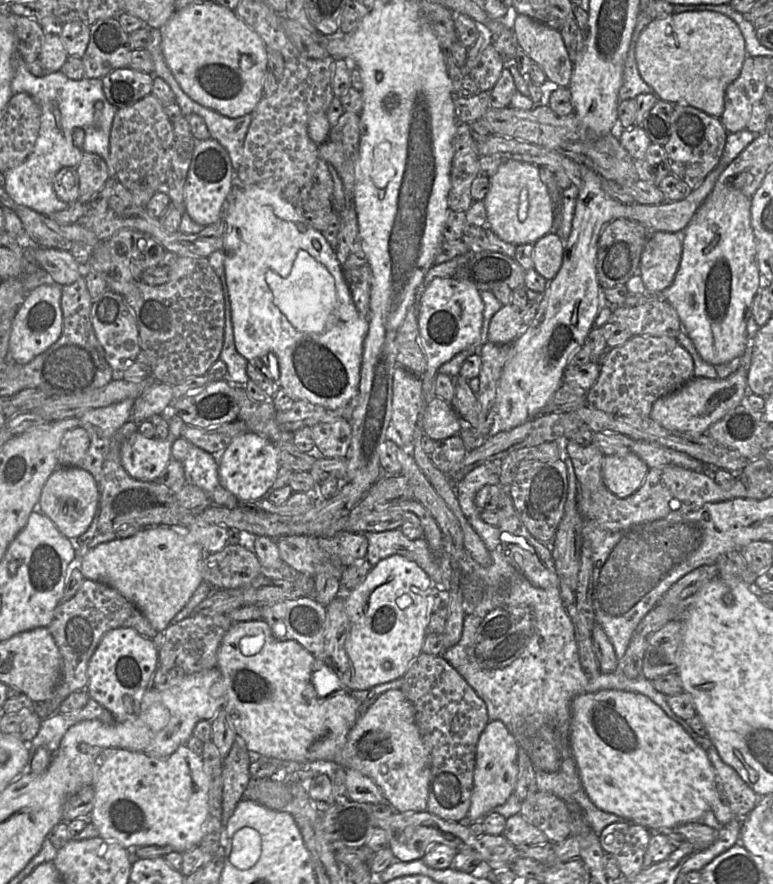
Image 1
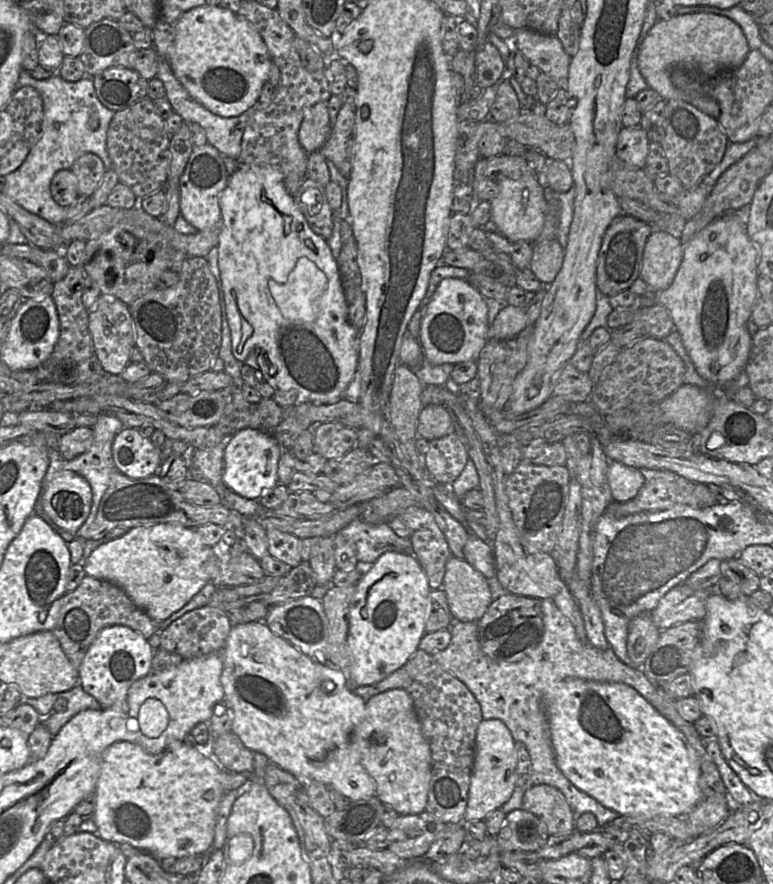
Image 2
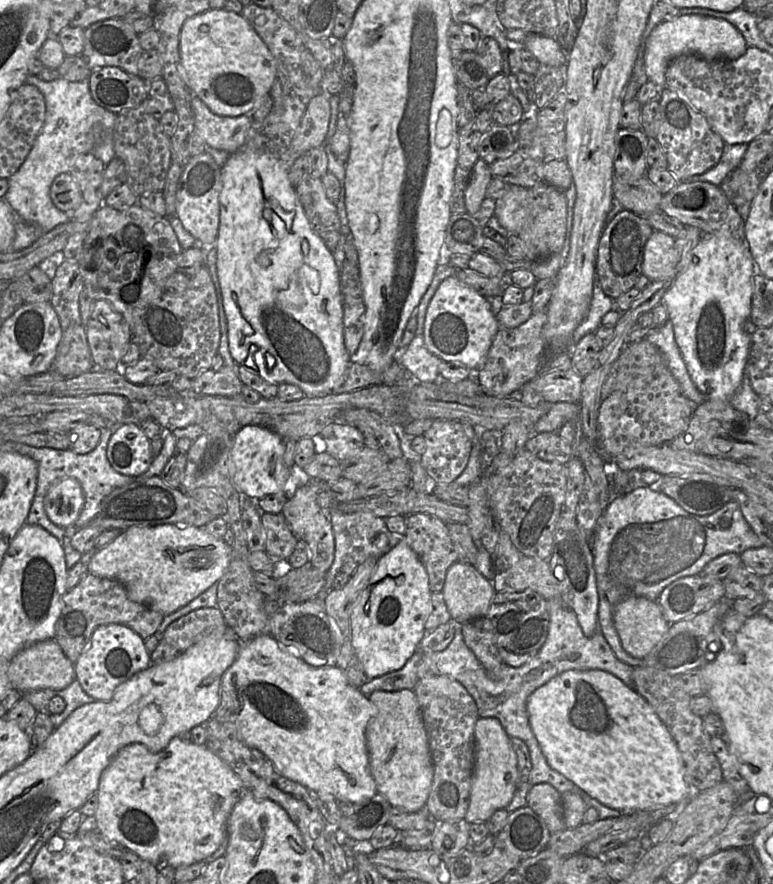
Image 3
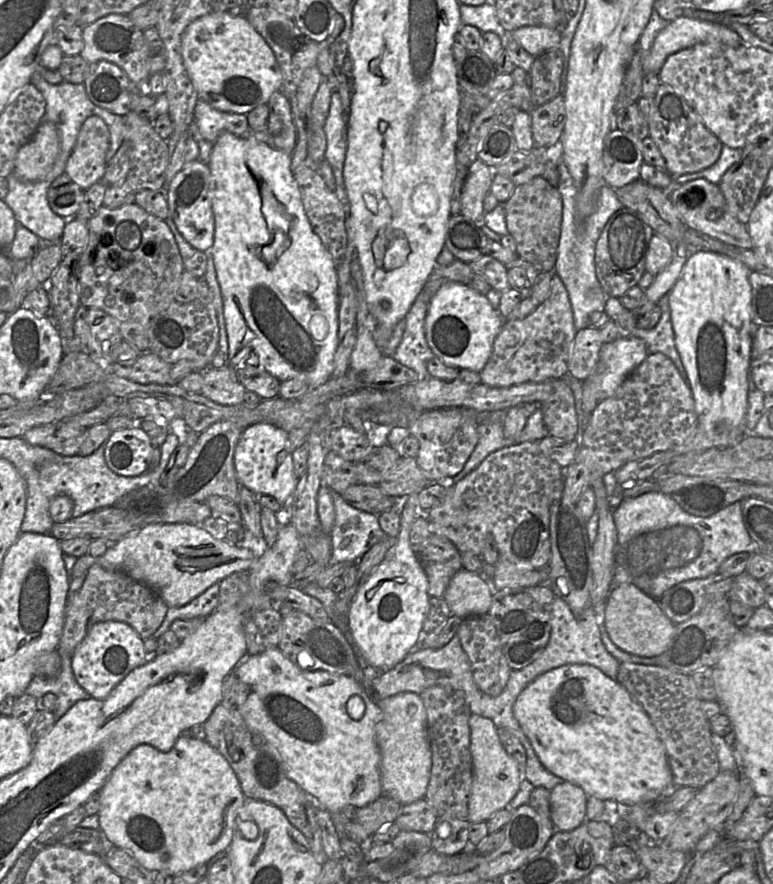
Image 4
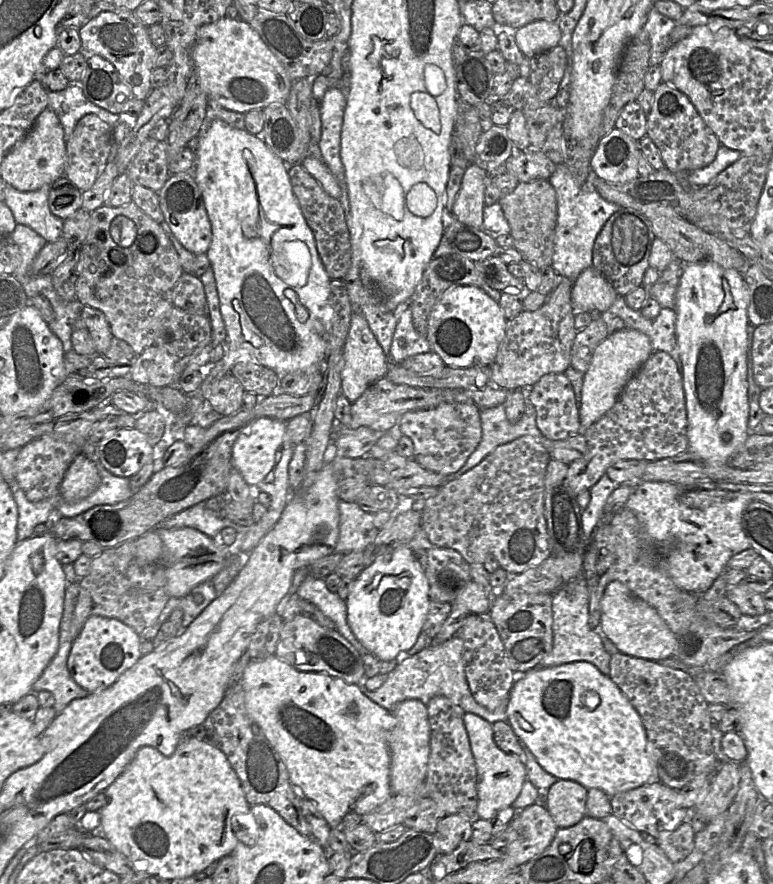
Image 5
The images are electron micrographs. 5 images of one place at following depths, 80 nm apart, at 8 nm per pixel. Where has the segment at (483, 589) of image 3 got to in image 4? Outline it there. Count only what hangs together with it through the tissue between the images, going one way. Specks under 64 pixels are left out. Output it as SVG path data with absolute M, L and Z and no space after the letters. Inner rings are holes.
M462 568L451 578L443 598L451 615L465 619L488 613L493 595L479 574Z

